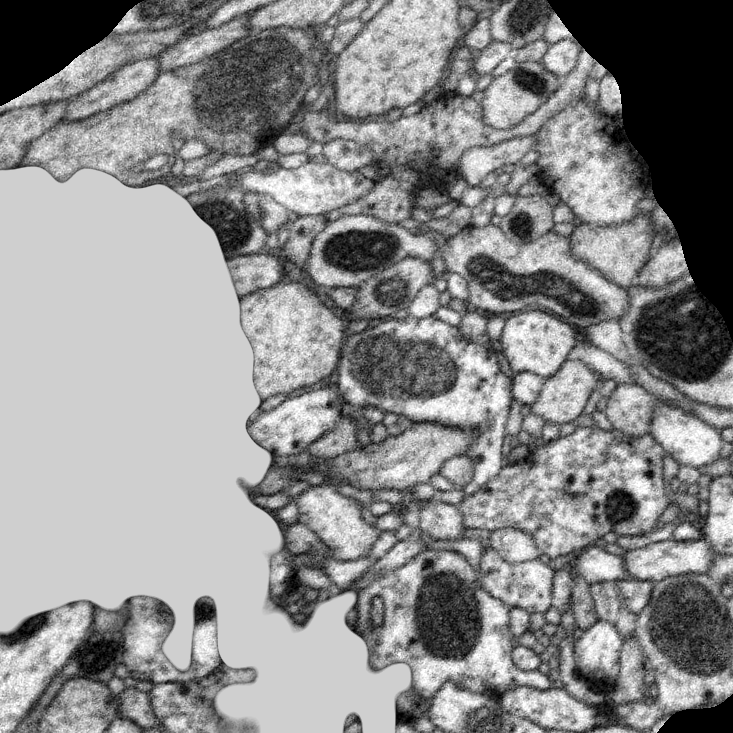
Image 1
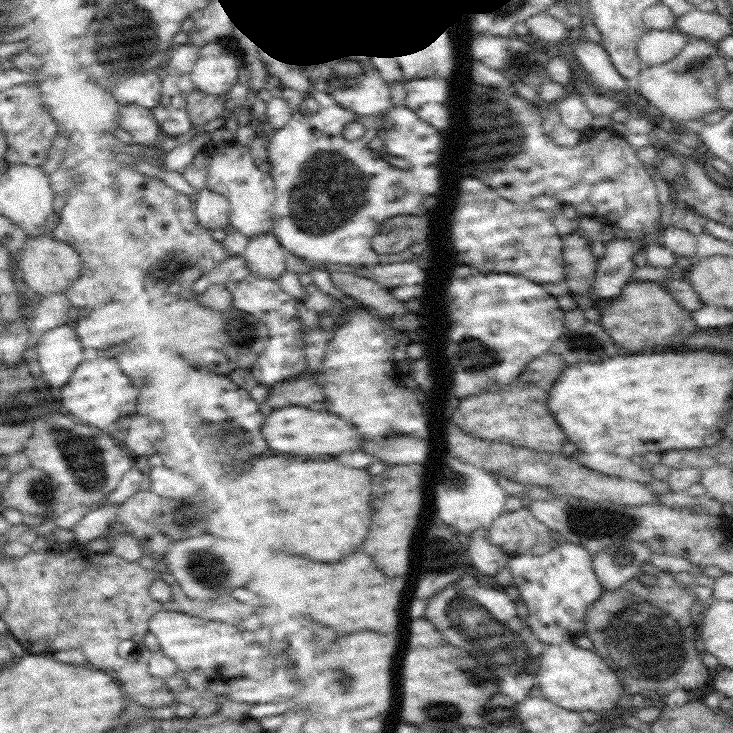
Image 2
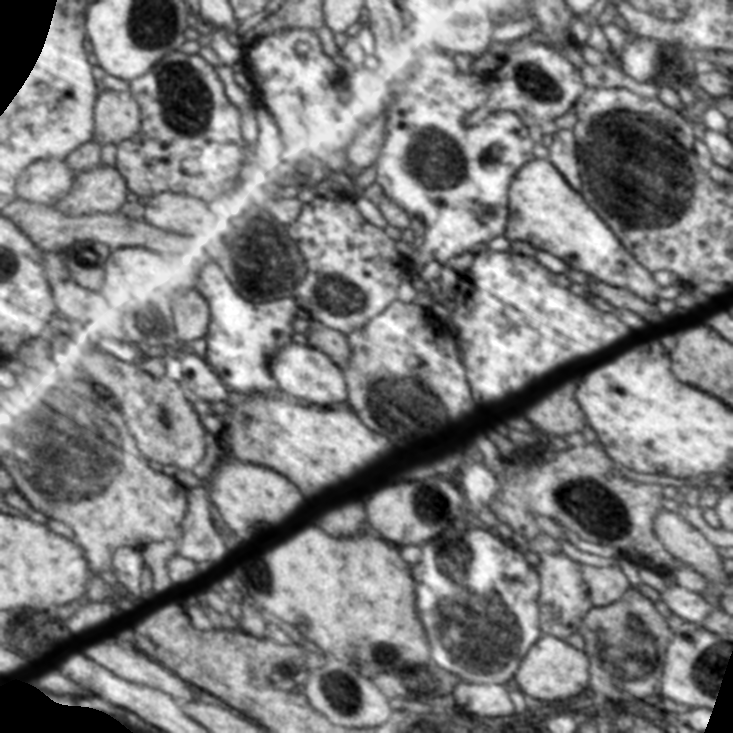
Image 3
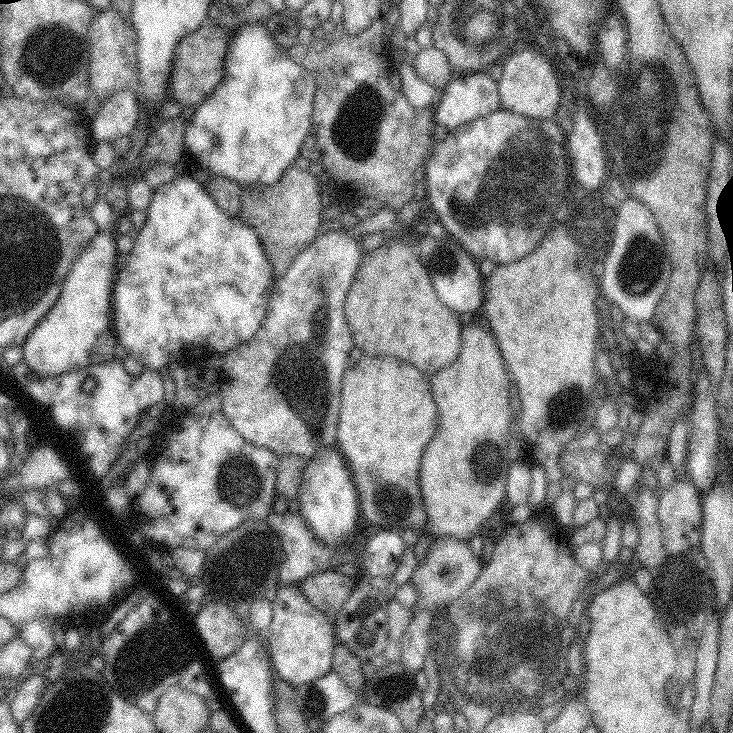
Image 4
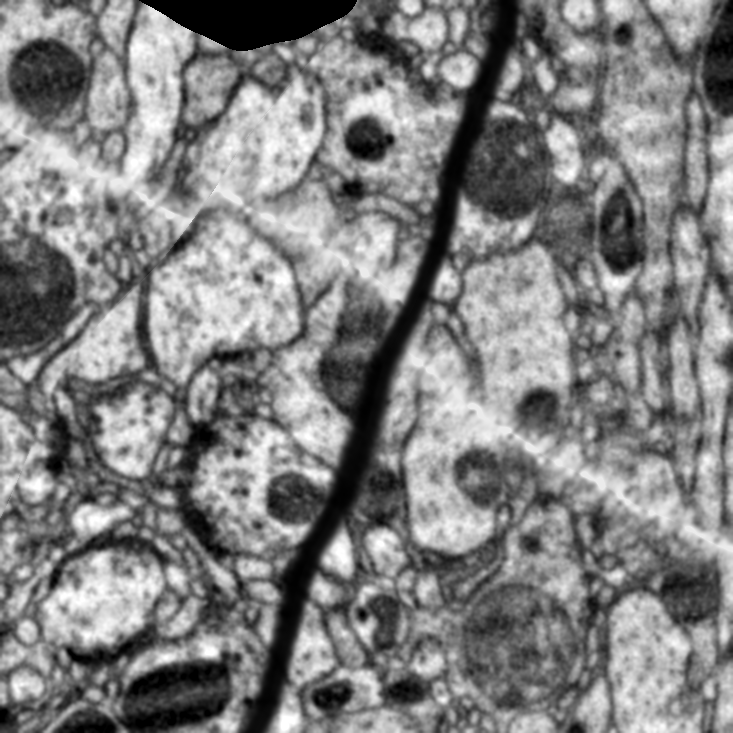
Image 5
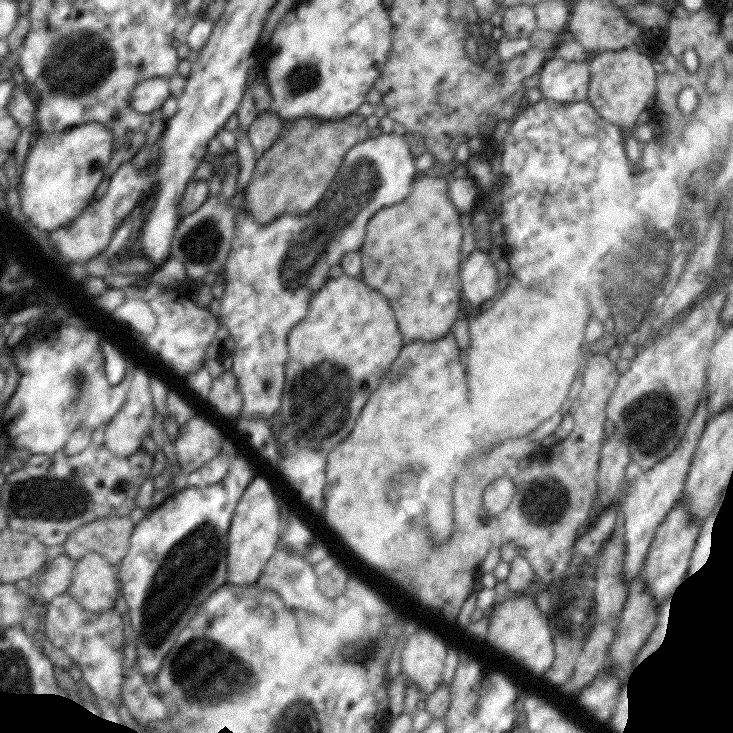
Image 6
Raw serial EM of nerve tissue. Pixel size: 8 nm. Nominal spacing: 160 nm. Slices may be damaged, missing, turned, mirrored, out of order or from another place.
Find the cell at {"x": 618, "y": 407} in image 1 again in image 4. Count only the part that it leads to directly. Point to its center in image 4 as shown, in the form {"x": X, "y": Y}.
{"x": 179, "y": 713}

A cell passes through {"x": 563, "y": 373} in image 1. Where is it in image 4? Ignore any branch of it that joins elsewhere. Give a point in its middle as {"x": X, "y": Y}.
{"x": 219, "y": 633}

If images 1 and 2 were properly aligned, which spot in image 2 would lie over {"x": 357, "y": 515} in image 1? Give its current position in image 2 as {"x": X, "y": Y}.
{"x": 338, "y": 329}

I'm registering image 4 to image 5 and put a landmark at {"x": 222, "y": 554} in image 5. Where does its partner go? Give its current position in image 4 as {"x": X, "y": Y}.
{"x": 159, "y": 551}

